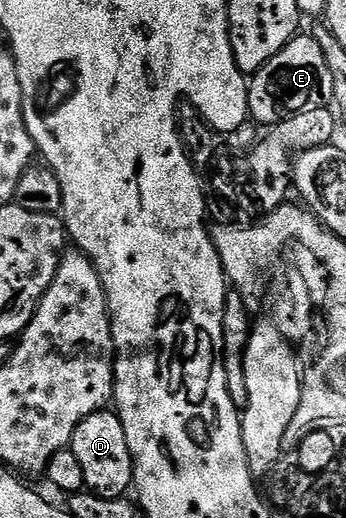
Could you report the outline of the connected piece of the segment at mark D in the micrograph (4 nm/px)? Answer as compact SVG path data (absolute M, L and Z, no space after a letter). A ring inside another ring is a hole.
M117 411L93 412L91 416L84 418L80 422L80 426L76 426L68 450L72 454L76 454L76 459L80 462L80 470L84 472L86 488L93 492L94 495L113 496L115 498L122 498L127 495L126 487L129 489L134 483L134 464L130 460L130 451L124 438L124 426L120 422Z

